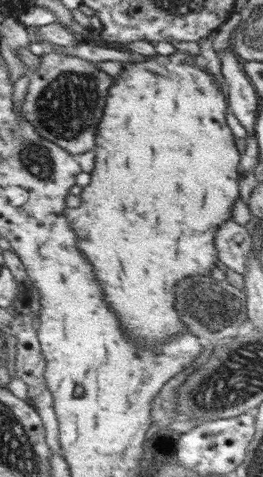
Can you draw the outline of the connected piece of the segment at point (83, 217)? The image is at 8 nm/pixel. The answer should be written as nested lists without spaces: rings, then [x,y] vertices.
[[[175,51],[171,55],[159,55],[158,53],[148,56],[146,60],[138,62],[123,63],[123,70],[114,79],[116,88],[110,88],[110,94],[106,99],[106,108],[104,108],[104,118],[100,122],[98,134],[96,134],[96,168],[92,169],[91,181],[88,186],[83,187],[80,194],[81,203],[78,208],[68,208],[63,210],[64,216],[70,222],[72,230],[76,232],[76,242],[78,250],[82,256],[92,266],[94,274],[97,276],[100,290],[104,292],[104,302],[116,312],[120,318],[121,325],[125,326],[130,338],[138,340],[144,346],[156,346],[162,340],[184,332],[183,322],[178,318],[178,312],[174,310],[176,286],[174,282],[186,278],[186,276],[210,275],[211,269],[216,267],[218,260],[218,251],[214,242],[214,234],[218,232],[218,227],[222,226],[228,219],[232,219],[232,208],[235,200],[239,196],[239,178],[238,163],[241,154],[236,149],[233,132],[226,122],[228,113],[227,97],[222,93],[222,88],[216,80],[206,71],[206,63],[201,56],[194,56],[184,51]]]

